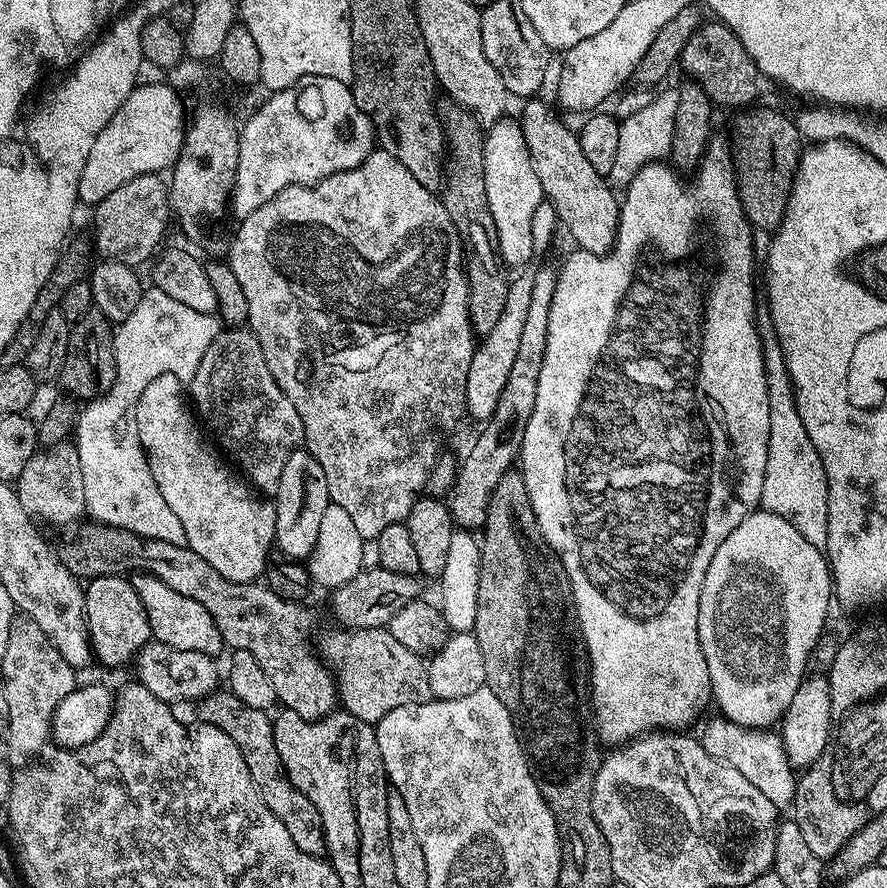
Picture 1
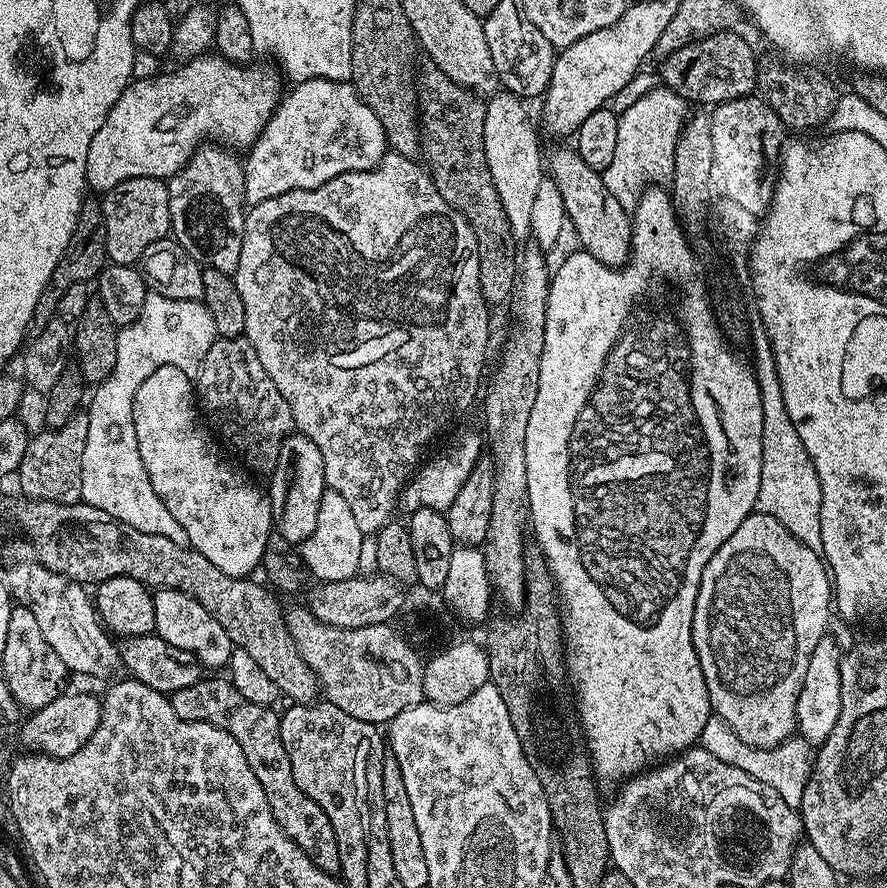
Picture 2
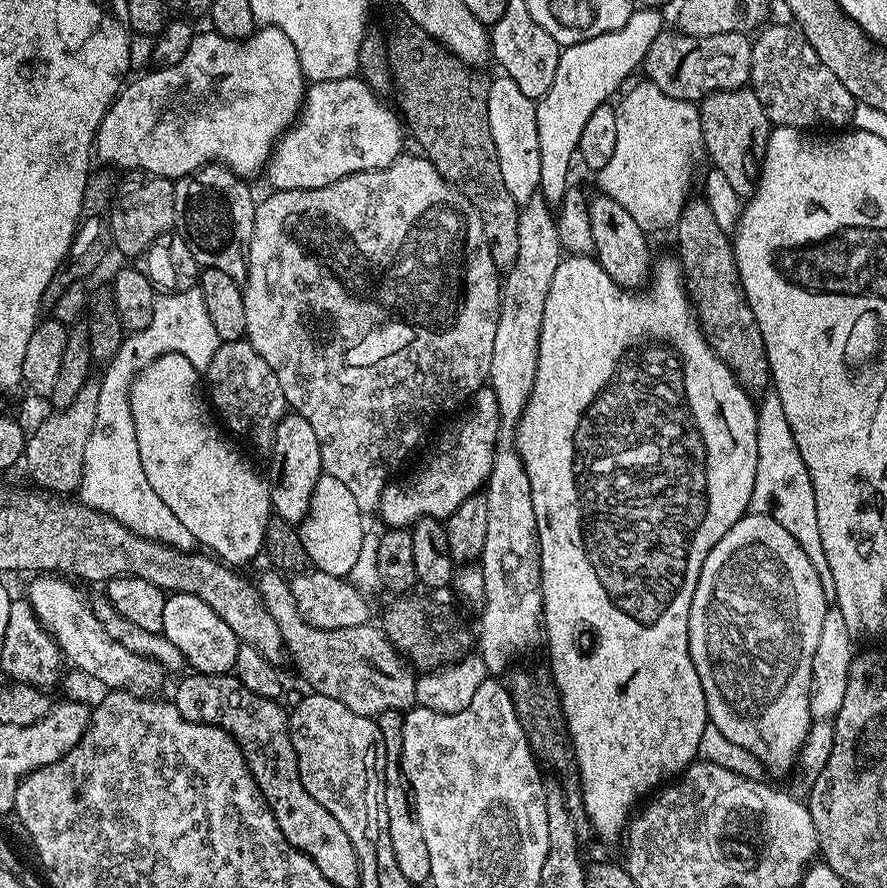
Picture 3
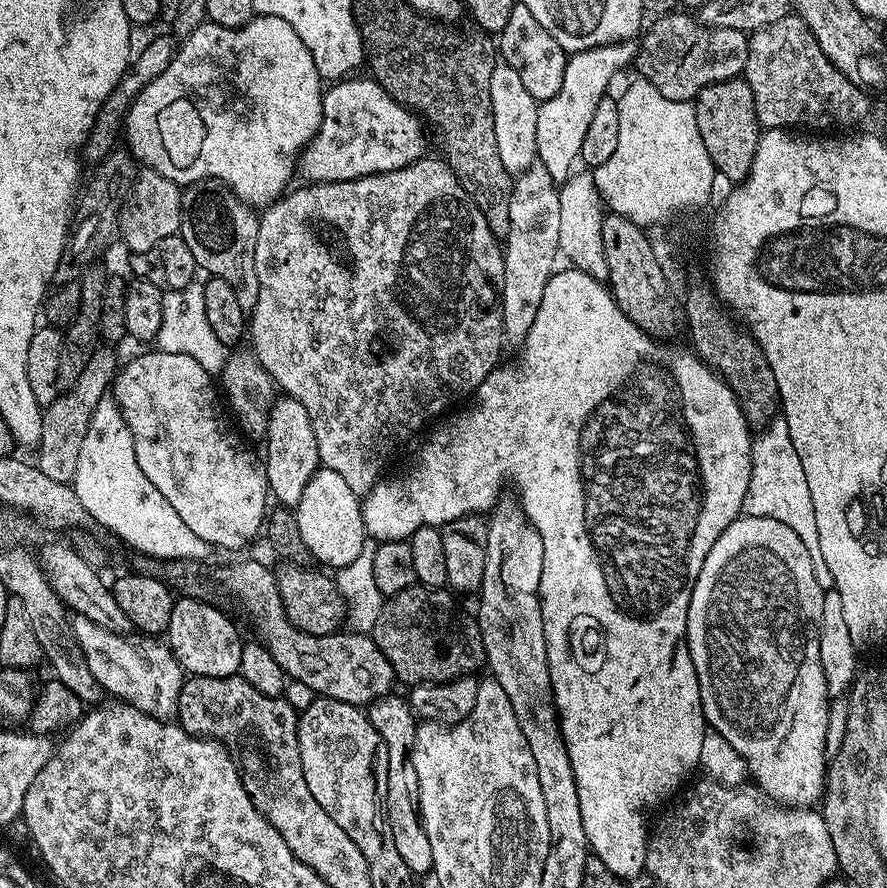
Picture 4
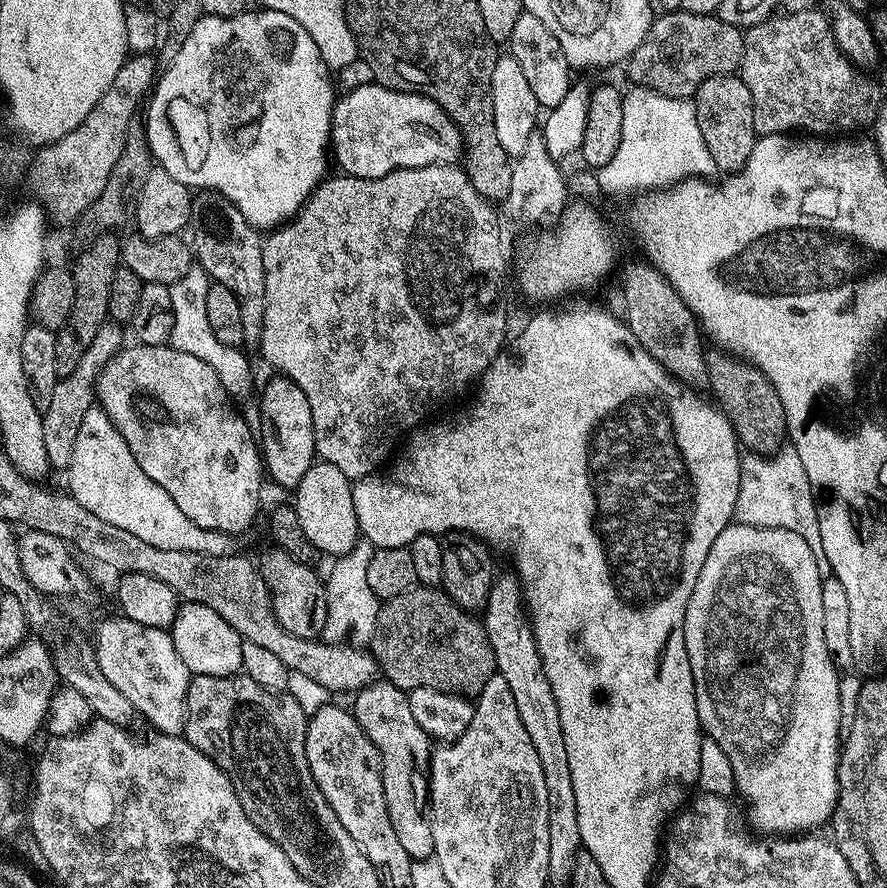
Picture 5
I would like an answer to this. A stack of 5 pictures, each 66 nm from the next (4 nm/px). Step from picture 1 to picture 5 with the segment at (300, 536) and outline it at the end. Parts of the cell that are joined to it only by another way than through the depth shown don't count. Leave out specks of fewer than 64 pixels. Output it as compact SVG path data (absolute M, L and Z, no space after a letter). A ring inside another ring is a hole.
M283 374L273 377L273 380L265 382L260 392L258 447L271 483L273 480L288 490L295 490L298 482L302 482L302 474L306 474L306 470L310 470L317 459L314 414L310 414L310 401L306 399L306 394L302 394L292 379Z

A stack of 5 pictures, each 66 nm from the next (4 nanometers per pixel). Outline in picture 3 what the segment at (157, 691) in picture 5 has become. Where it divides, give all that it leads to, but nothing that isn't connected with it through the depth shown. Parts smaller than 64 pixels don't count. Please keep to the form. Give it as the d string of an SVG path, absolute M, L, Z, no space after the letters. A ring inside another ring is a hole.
M36 574L28 584L26 599L40 620L51 633L60 648L63 659L76 668L81 668L88 676L93 676L108 690L131 690L137 694L156 694L164 684L166 672L152 659L126 650L119 642L114 642L102 628L102 622L95 617L92 605L75 588L69 579L56 574Z

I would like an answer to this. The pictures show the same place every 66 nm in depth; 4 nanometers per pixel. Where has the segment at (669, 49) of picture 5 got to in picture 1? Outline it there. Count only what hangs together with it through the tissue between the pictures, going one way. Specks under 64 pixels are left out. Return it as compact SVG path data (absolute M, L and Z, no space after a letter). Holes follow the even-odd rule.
M701 23L693 36L686 42L679 58L679 67L689 72L695 83L701 84L713 105L725 104L728 108L747 109L755 105L760 96L762 77L754 58L746 52L739 38L724 24Z

